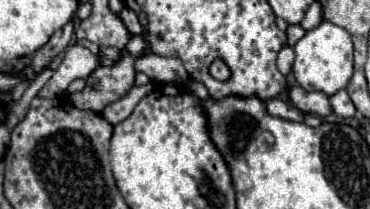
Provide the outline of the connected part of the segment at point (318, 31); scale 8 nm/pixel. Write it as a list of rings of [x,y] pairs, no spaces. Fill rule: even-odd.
[[[321,22],[317,28],[309,30],[297,44],[295,44],[295,64],[293,74],[297,78],[297,84],[301,84],[307,92],[319,90],[327,96],[333,96],[335,92],[347,88],[351,76],[353,76],[353,42],[351,36],[333,22]]]

